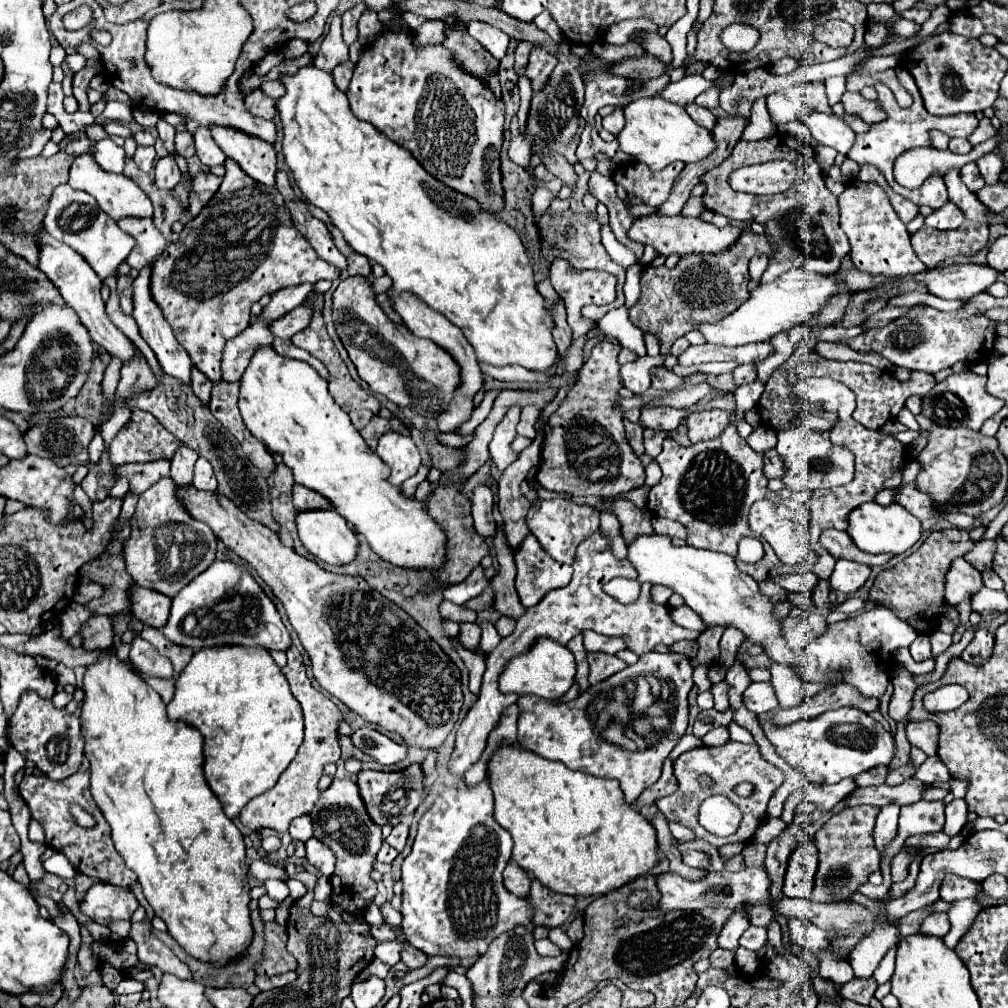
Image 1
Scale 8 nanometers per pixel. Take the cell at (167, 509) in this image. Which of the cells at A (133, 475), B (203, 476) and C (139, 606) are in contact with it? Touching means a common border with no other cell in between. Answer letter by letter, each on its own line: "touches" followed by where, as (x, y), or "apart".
A: touches (153, 484)
B: apart
C: touches (153, 590)

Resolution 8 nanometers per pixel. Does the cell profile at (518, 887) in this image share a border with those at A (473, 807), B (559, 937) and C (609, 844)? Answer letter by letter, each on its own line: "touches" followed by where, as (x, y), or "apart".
A: touches (506, 887)
B: apart
C: touches (522, 868)

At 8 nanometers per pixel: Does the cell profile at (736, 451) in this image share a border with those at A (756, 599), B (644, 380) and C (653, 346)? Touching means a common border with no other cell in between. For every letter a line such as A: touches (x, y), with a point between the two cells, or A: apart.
A: touches (711, 550)
B: apart
C: apart

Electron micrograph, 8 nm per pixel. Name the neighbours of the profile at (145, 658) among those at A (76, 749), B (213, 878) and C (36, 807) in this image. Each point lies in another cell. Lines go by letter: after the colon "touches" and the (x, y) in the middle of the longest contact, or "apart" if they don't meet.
A: apart
B: touches (132, 665)
C: apart

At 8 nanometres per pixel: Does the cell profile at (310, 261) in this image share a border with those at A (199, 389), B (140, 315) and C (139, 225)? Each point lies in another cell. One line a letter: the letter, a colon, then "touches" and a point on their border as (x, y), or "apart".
A: touches (204, 375)
B: touches (166, 320)
C: touches (159, 254)

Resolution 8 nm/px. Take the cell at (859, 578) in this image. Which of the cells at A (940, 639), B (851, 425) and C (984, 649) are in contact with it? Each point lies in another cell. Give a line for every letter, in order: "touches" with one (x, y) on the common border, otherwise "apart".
A: apart
B: touches (833, 569)
C: apart

